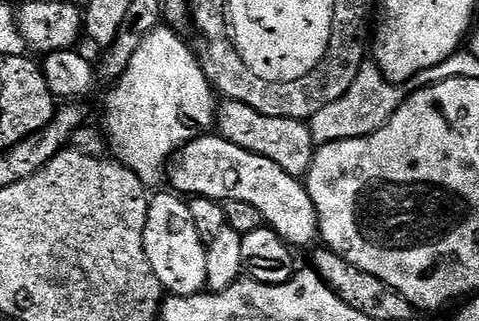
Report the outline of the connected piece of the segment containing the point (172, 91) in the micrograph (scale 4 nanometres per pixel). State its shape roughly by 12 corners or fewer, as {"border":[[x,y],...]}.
{"border":[[178,31],[137,46],[109,152],[148,186],[208,135],[217,92]]}

